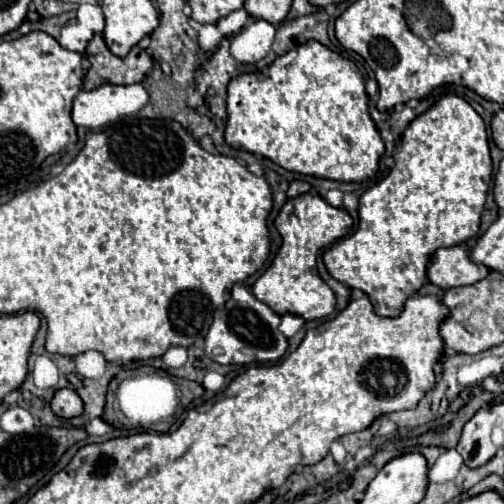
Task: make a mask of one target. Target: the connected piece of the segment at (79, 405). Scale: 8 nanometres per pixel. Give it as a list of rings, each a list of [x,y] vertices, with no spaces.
[[[58,389],[52,399],[52,411],[62,419],[72,419],[84,411],[84,403],[74,389]]]

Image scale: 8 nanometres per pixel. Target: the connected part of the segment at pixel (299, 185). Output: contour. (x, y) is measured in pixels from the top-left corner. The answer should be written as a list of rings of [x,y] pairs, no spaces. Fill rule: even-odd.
[[[296,179],[290,183],[290,189],[288,189],[288,198],[298,197],[304,193],[308,193],[312,189],[310,183],[302,181],[302,179]]]

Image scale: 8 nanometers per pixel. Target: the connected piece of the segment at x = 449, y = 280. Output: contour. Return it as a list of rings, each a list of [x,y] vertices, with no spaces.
[[[462,245],[438,249],[428,267],[430,283],[434,283],[442,289],[472,285],[472,283],[484,279],[488,273],[490,273],[490,269],[474,263],[470,259],[468,249],[464,249]]]

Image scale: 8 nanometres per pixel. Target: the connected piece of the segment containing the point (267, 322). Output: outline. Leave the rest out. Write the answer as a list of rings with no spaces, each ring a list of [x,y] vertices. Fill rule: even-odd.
[[[242,283],[232,287],[228,303],[214,313],[214,323],[206,335],[206,355],[222,365],[230,363],[276,363],[288,349],[288,339],[278,331],[280,315],[258,301]]]

